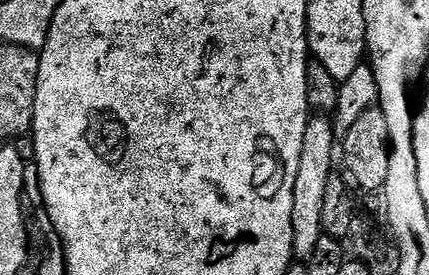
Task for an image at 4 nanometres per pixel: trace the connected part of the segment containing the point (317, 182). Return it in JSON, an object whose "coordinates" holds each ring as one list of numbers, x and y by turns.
{"coordinates":[[327,116,308,117,305,140,301,144,301,164,297,164,297,184,293,184,293,248,296,259,310,258,313,248,317,248,317,240,324,237,321,207,325,204,325,188,333,176,331,157,334,154,336,157,337,134,332,119]]}

